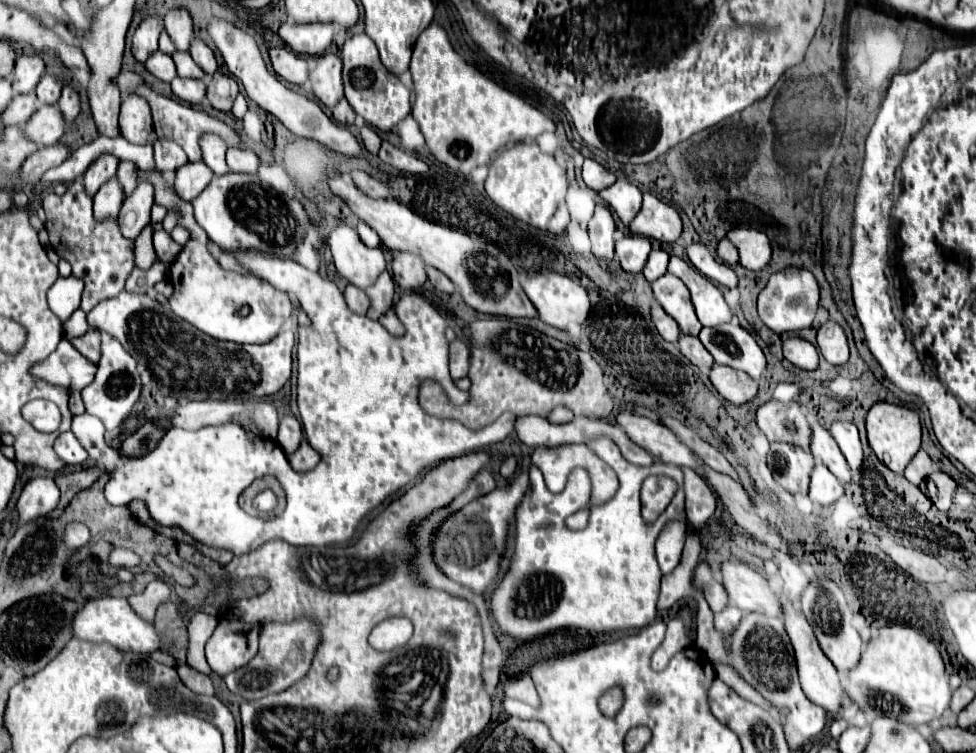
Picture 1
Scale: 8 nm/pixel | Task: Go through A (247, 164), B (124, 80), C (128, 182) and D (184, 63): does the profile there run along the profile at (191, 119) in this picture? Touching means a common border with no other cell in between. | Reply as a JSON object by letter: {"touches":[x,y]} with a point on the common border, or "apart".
{"A":{"touches":[237,146]},"B":{"touches":[140,86]},"C":"apart","D":"apart"}

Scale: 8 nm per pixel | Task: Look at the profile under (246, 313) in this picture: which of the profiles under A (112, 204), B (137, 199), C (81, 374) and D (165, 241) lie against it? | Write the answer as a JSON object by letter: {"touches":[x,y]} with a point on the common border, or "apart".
{"A":"apart","B":{"touches":[151,186]},"C":"apart","D":{"touches":[176,256]}}

